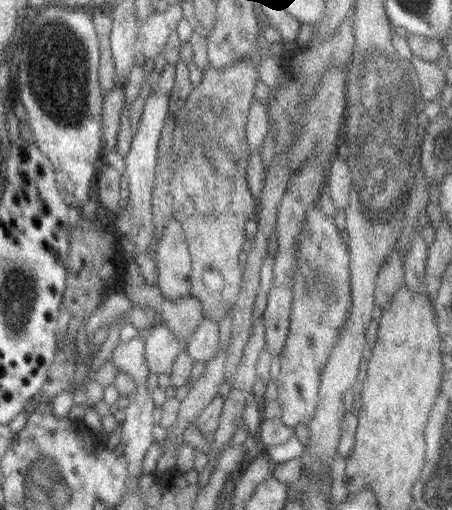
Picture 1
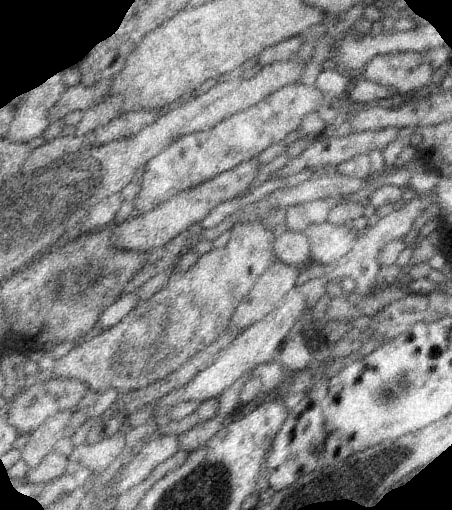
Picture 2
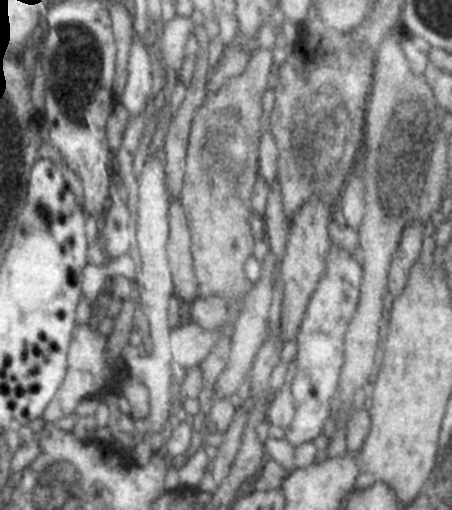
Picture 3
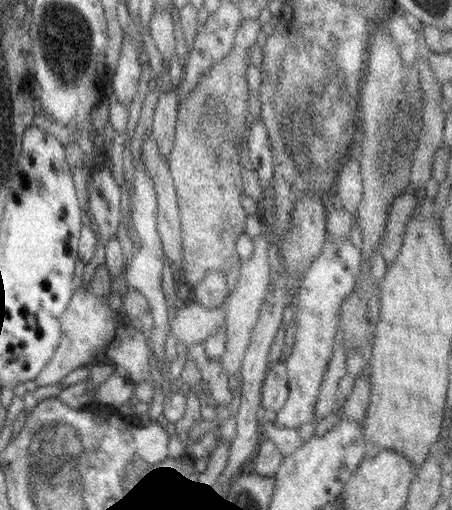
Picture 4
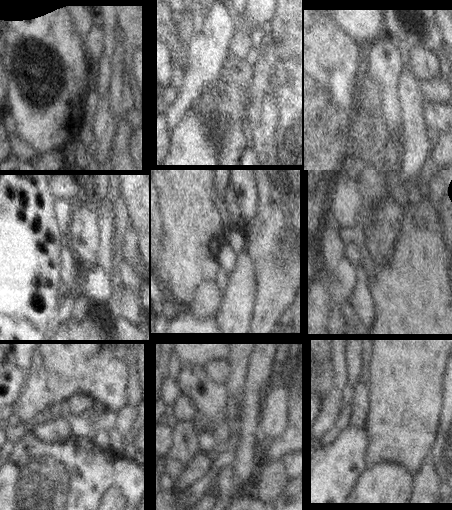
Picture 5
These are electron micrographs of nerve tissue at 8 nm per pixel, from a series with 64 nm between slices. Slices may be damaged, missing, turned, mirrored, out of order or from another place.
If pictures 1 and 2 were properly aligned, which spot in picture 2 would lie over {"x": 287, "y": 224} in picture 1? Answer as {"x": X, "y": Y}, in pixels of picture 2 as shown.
{"x": 163, "y": 229}

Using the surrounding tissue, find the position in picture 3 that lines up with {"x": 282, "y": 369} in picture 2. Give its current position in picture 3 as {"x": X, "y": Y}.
{"x": 122, "y": 246}

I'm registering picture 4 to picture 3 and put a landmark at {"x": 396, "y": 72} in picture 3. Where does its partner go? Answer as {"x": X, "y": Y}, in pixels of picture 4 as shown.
{"x": 388, "y": 53}

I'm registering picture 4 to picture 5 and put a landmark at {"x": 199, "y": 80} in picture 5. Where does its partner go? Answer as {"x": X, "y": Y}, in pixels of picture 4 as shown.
{"x": 204, "y": 60}

